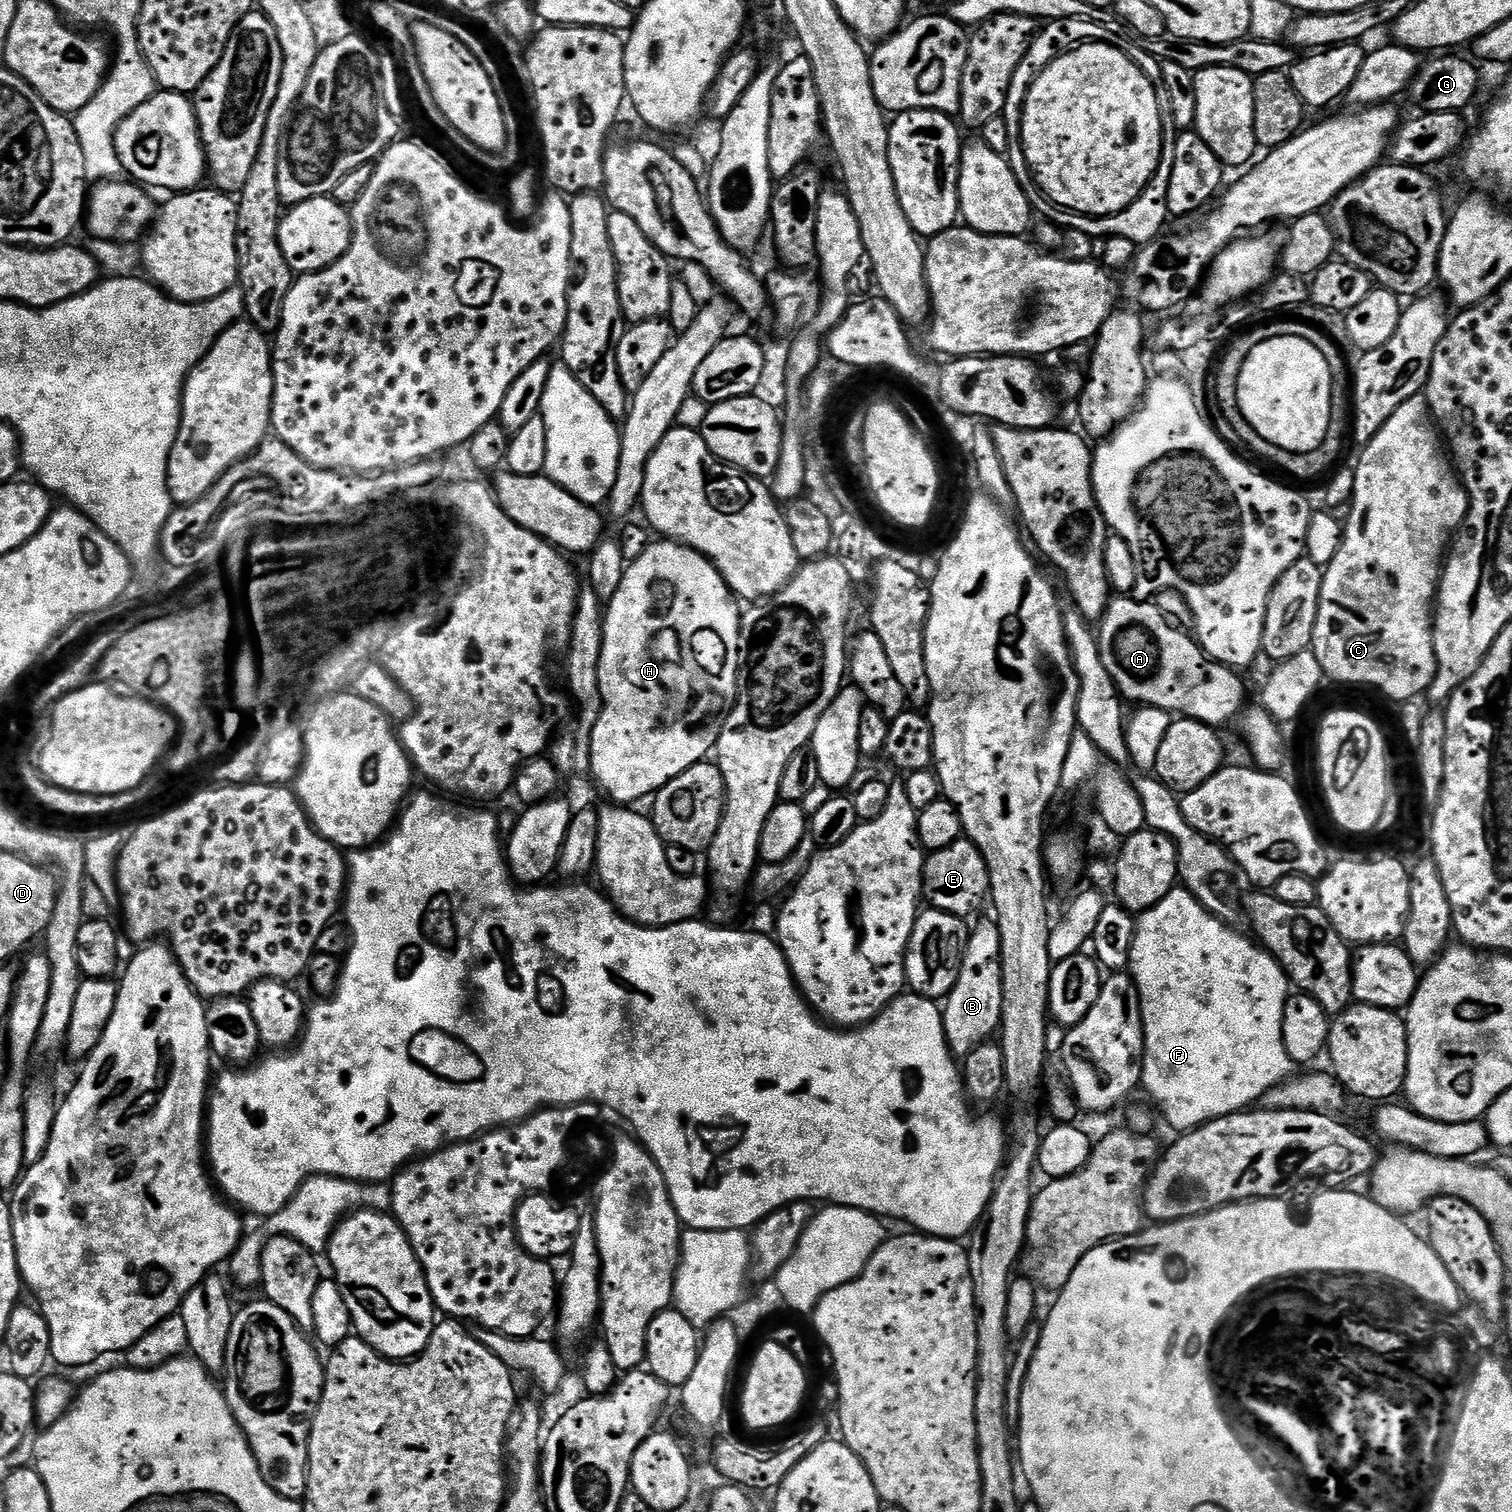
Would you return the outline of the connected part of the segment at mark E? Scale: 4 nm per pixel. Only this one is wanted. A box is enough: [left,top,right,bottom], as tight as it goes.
[923,838,990,918]

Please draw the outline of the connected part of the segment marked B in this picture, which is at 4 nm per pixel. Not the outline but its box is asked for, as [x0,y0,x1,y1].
[943,927,1002,1058]

